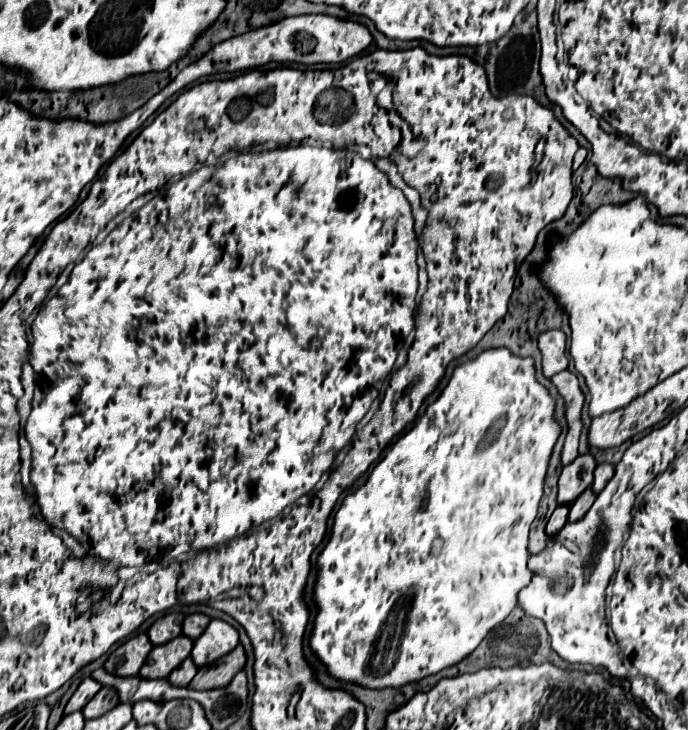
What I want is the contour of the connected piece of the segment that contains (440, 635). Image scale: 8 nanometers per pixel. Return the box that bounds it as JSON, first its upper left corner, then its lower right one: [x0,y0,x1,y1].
[308,348,562,690]

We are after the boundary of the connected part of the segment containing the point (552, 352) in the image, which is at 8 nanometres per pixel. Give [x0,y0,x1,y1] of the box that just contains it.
[538,330,566,378]

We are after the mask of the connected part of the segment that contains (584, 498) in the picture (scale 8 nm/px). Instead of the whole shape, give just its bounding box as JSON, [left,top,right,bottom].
[568,488,596,522]

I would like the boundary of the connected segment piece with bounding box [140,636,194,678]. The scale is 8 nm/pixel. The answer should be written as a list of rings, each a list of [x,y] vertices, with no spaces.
[[[178,636],[164,646],[154,646],[148,654],[144,666],[140,668],[140,676],[144,678],[166,678],[174,668],[180,666],[190,656],[194,642],[186,636]]]

